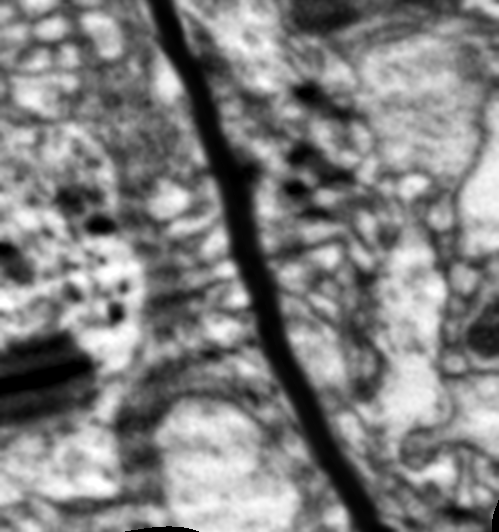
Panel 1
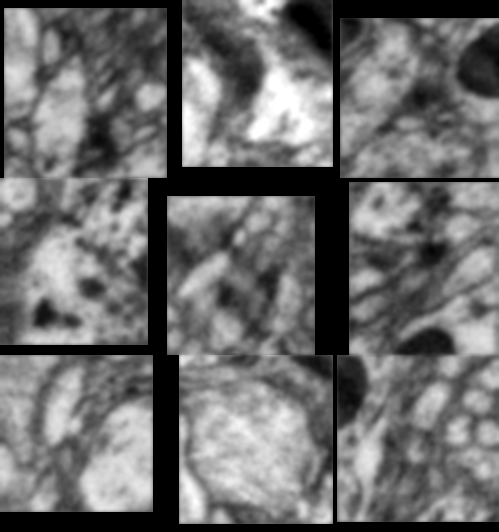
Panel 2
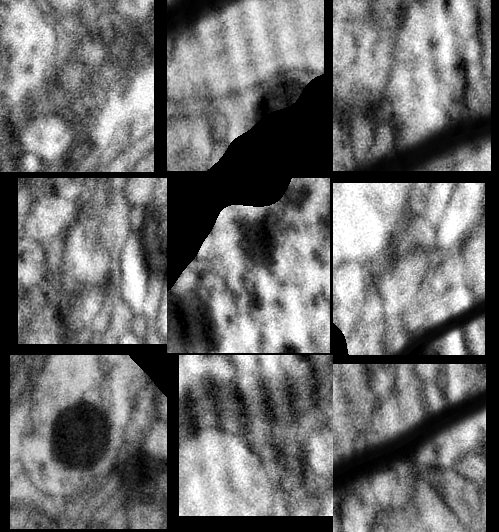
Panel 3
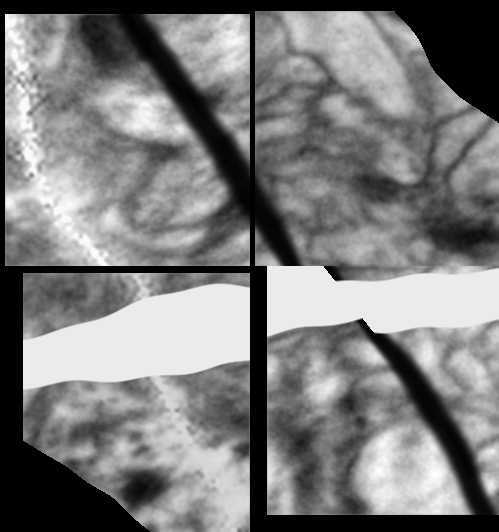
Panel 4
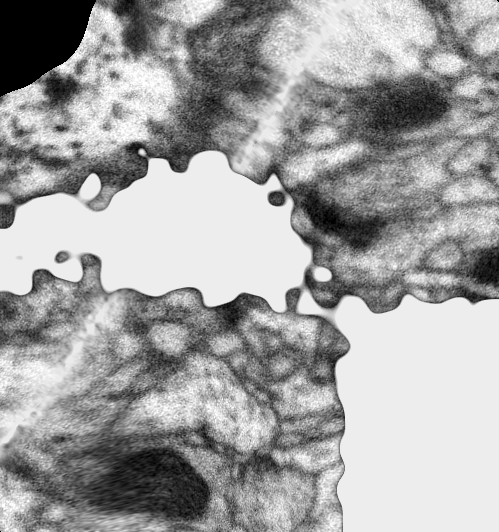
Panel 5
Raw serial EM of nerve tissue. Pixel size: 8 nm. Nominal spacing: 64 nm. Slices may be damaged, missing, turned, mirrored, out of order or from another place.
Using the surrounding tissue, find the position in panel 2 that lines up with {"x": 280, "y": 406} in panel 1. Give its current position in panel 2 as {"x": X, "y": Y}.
{"x": 78, "y": 405}

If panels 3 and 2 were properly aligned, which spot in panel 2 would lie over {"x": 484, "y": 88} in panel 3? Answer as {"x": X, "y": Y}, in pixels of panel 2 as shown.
{"x": 328, "y": 422}

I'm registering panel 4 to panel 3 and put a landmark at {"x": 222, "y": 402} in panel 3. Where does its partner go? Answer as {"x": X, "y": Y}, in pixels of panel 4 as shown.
{"x": 323, "y": 481}

